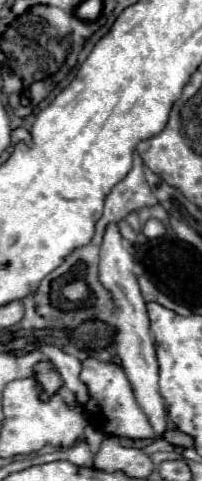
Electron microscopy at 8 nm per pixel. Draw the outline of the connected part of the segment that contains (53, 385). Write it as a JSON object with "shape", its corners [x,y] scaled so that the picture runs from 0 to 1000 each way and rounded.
{"shape":[[[252,751],[183,755],[163,763],[163,784],[183,788],[183,796],[203,805],[203,817],[193,817],[203,834],[243,834],[312,805],[312,788]]]}

